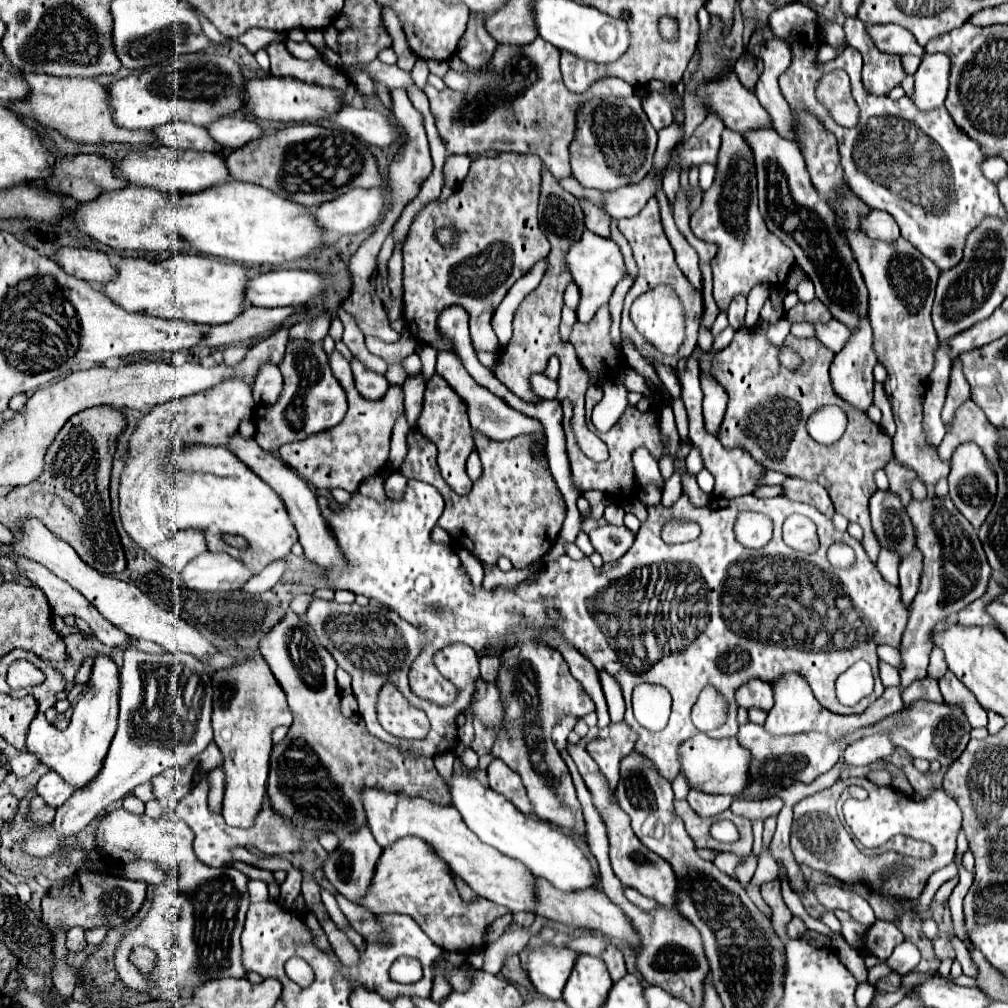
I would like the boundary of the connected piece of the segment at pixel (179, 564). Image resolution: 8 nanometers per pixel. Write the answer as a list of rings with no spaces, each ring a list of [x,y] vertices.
[[[178,530],[174,536],[154,548],[148,548],[148,554],[164,564],[166,568],[172,568],[174,572],[182,572],[184,566],[196,558],[200,552],[206,550],[204,534],[198,530]]]

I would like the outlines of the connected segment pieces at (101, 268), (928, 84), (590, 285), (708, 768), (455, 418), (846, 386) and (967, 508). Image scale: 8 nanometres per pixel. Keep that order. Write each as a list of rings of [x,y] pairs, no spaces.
[[[60,248],[56,252],[60,268],[86,282],[108,282],[116,270],[104,252],[88,248]]]
[[[936,52],[924,54],[918,72],[914,74],[914,104],[920,110],[934,110],[940,108],[948,94],[948,80],[950,80],[950,58]]]
[[[584,230],[584,236],[572,244],[572,248],[566,254],[568,270],[572,272],[574,282],[580,288],[580,304],[576,308],[578,322],[590,322],[596,314],[596,310],[610,300],[614,286],[624,276],[624,260],[620,254],[620,248],[610,238],[600,238],[588,230]]]
[[[696,734],[692,740],[686,740],[680,746],[682,774],[688,778],[690,788],[698,788],[708,794],[732,794],[738,796],[748,788],[752,776],[748,772],[748,764],[752,762],[752,754],[740,746],[736,736],[732,738],[708,738],[706,734]]]
[[[430,378],[426,382],[424,408],[418,420],[418,428],[424,436],[428,436],[428,440],[438,446],[438,466],[446,484],[456,494],[468,494],[472,488],[472,480],[466,474],[466,458],[474,450],[474,434],[468,422],[464,400],[442,378]]]
[[[860,318],[860,324],[852,328],[852,336],[846,342],[846,346],[836,354],[832,366],[830,366],[830,378],[836,394],[850,402],[852,406],[866,412],[866,408],[872,404],[872,388],[874,388],[874,366],[878,364],[876,352],[872,348],[872,326],[868,318]]]
[[[970,442],[970,444],[958,446],[958,450],[952,456],[952,470],[950,470],[948,482],[950,482],[950,498],[954,506],[978,530],[986,520],[996,498],[996,474],[976,444]]]

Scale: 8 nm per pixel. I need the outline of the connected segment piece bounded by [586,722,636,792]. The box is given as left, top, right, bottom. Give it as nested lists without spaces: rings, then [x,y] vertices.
[[[622,722],[620,732],[612,732],[606,740],[592,740],[586,744],[588,754],[598,764],[612,792],[616,790],[616,784],[620,780],[620,762],[624,756],[632,752],[634,742],[636,742],[636,734]]]

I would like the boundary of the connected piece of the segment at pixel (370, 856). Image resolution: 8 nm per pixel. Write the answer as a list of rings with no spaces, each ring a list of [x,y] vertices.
[[[360,828],[358,832],[350,834],[346,840],[340,842],[340,846],[328,854],[326,862],[324,862],[324,874],[330,880],[330,884],[348,900],[358,900],[364,896],[364,892],[370,886],[370,878],[374,874],[374,866],[378,862],[382,854],[382,848],[378,846],[378,842],[374,840],[370,828]]]

